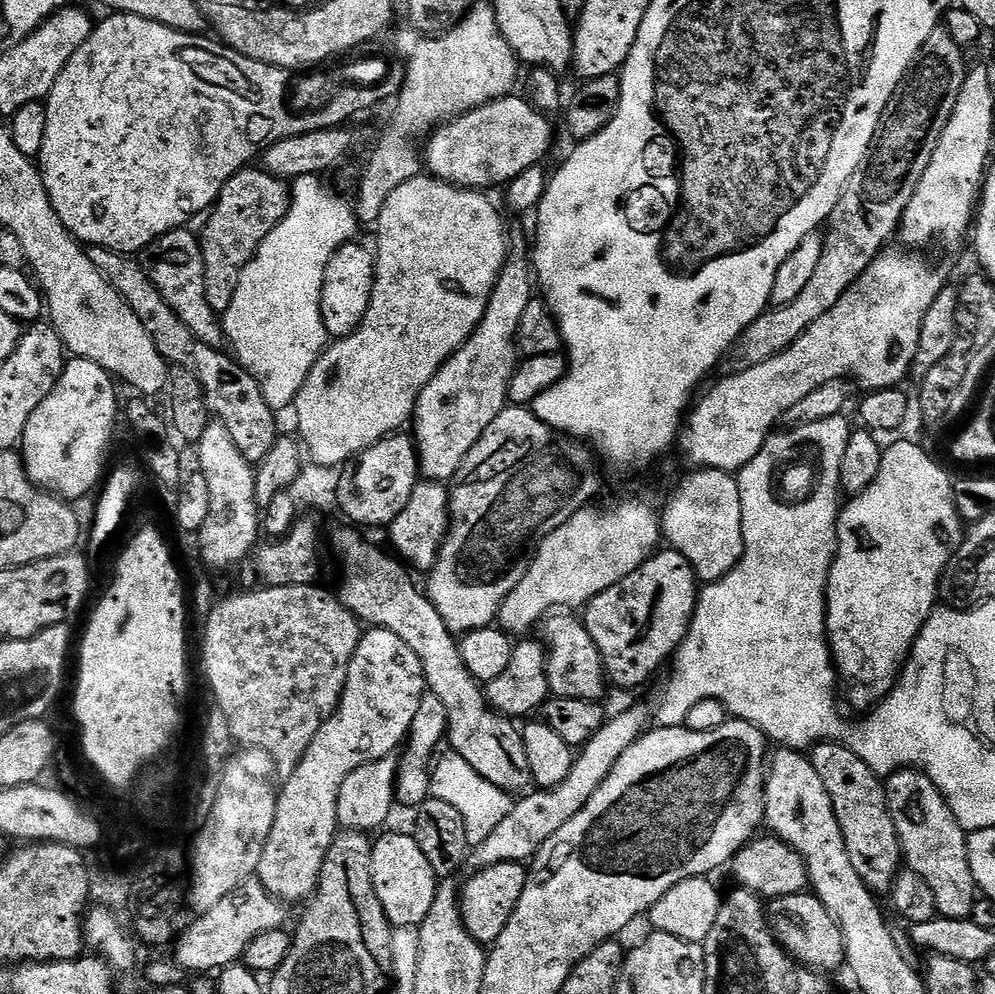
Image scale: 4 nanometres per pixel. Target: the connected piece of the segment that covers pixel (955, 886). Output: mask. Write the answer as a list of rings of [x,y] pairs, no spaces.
[[[919,768],[893,772],[887,777],[886,787],[890,818],[894,818],[894,830],[898,830],[903,863],[926,880],[934,892],[939,915],[969,919],[978,898],[968,857],[969,833],[964,831],[958,818],[954,818],[954,810],[950,810],[938,786]]]

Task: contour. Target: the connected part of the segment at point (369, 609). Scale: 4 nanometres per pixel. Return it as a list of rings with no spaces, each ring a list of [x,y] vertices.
[[[347,527],[338,529],[336,537],[330,540],[331,551],[332,548],[336,551],[336,556],[340,559],[341,566],[344,567],[344,577],[340,580],[340,592],[338,591],[338,598],[342,602],[342,606],[346,606],[346,610],[353,612],[356,619],[365,625],[373,628],[385,628],[390,630],[390,634],[398,634],[398,638],[402,638],[402,642],[406,642],[406,646],[410,646],[410,650],[414,650],[414,654],[418,654],[418,662],[422,662],[427,691],[432,692],[434,698],[438,698],[442,702],[442,706],[446,706],[446,718],[448,719],[446,740],[447,743],[452,743],[449,744],[451,751],[466,758],[466,762],[470,762],[470,766],[474,766],[474,770],[478,770],[478,774],[482,778],[486,778],[486,782],[494,782],[494,786],[503,788],[509,794],[523,793],[533,783],[533,778],[530,762],[526,758],[526,746],[521,729],[515,728],[512,725],[515,723],[509,717],[500,715],[489,704],[481,681],[476,680],[474,674],[470,674],[470,670],[466,670],[466,662],[462,662],[457,637],[446,626],[446,622],[442,622],[442,614],[438,614],[438,610],[434,610],[434,606],[422,591],[421,585],[419,588],[412,581],[411,574],[413,575],[413,573],[395,555],[387,556],[382,549],[375,548],[368,540],[363,540],[356,533],[359,531],[355,527]]]

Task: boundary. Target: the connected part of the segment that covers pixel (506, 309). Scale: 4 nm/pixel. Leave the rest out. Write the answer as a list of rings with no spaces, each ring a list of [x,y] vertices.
[[[513,235],[510,240],[508,257],[504,259],[504,265],[498,274],[498,282],[494,286],[492,297],[486,306],[486,314],[482,314],[482,322],[478,322],[474,334],[470,334],[467,342],[442,365],[438,374],[434,374],[434,378],[430,378],[426,390],[422,390],[416,403],[414,439],[416,452],[420,455],[420,474],[423,479],[437,482],[451,481],[456,473],[464,467],[470,450],[474,450],[478,438],[482,438],[482,434],[486,434],[490,422],[494,422],[494,418],[498,418],[498,414],[509,403],[511,380],[515,376],[518,365],[516,342],[518,326],[522,322],[522,314],[525,312],[526,306],[530,306],[530,302],[534,298],[532,284],[534,288],[534,256],[530,251],[529,237],[527,240],[524,236],[515,237]]]

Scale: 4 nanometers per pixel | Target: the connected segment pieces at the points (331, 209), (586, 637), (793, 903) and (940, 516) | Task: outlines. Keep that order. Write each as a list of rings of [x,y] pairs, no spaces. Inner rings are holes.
[[[319,175],[300,176],[291,181],[292,205],[288,213],[270,230],[270,234],[256,251],[256,256],[240,269],[240,281],[234,290],[230,306],[222,313],[222,323],[227,343],[232,344],[236,363],[241,364],[260,384],[266,402],[273,410],[291,409],[296,395],[302,390],[310,370],[323,354],[330,337],[322,322],[320,299],[326,266],[332,255],[353,239],[358,229],[356,213],[332,188],[323,184]]]
[[[552,614],[539,625],[538,636],[548,653],[548,691],[552,696],[603,701],[606,673],[600,651],[576,614]]]
[[[805,890],[798,894],[790,894],[789,896],[779,896],[771,901],[766,908],[766,919],[772,929],[772,933],[776,935],[776,940],[784,951],[794,960],[799,960],[801,964],[813,969],[819,970],[821,973],[829,974],[835,968],[843,969],[846,964],[846,942],[844,935],[840,929],[839,922],[836,917],[830,914],[830,910],[826,910],[826,906],[811,891]]]
[[[900,440],[897,444],[887,445],[884,448],[884,457],[882,466],[878,470],[878,478],[874,478],[874,482],[870,482],[870,486],[866,490],[862,490],[862,494],[851,497],[839,509],[836,521],[836,556],[832,560],[832,569],[828,575],[828,595],[826,597],[828,602],[828,647],[832,650],[832,659],[837,673],[843,679],[845,676],[846,679],[853,680],[853,684],[848,688],[848,700],[854,707],[864,708],[863,710],[871,709],[892,691],[892,687],[895,686],[899,674],[904,668],[904,663],[908,661],[908,656],[912,653],[912,647],[918,634],[924,629],[924,623],[932,617],[932,613],[938,607],[940,580],[944,577],[946,566],[960,548],[965,531],[965,525],[956,509],[953,477],[948,477],[918,445],[911,444],[908,440]]]

